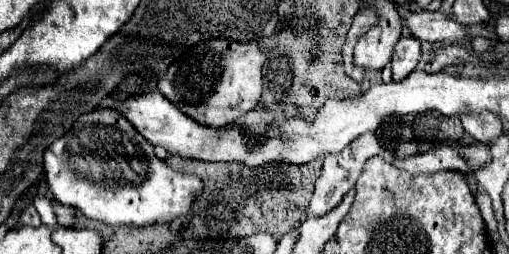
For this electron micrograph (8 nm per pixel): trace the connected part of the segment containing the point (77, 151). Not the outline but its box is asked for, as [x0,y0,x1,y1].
[43,109,201,227]

